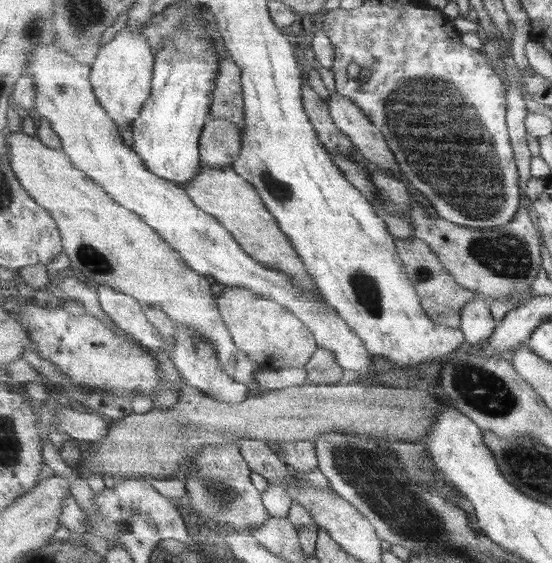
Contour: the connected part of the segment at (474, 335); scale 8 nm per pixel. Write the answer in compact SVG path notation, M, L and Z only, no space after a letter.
M472 300L462 309L461 330L471 345L487 346L498 325L493 307L486 306L484 300Z

